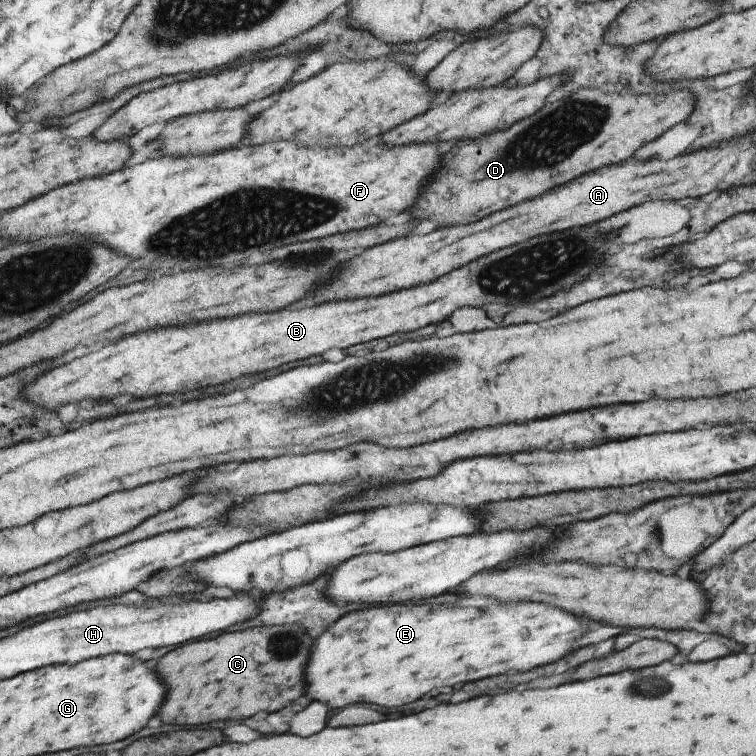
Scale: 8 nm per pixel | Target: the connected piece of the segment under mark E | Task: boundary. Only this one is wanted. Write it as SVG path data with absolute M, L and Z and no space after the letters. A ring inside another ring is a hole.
M519 602L519 604L501 604L501 606L487 606L483 608L469 608L467 606L441 606L441 604L433 604L433 610L425 610L419 604L385 604L385 606L369 606L357 612L349 612L345 616L341 616L335 624L331 624L323 634L319 634L309 650L309 662L305 664L305 696L309 696L311 700L317 702L325 702L329 708L339 710L347 704L357 704L357 702L365 702L365 704L373 704L373 706L381 706L381 708L397 708L401 704L409 704L417 698L421 698L425 692L433 690L433 688L451 688L459 682L471 682L471 680L479 680L479 678L487 678L493 674L501 674L501 672L519 672L519 670L531 670L535 666L541 666L545 662L553 662L557 658L563 656L565 650L571 650L569 644L573 640L579 638L579 620L575 620L571 614L561 612L553 606L545 606L545 604L531 604L531 602Z

